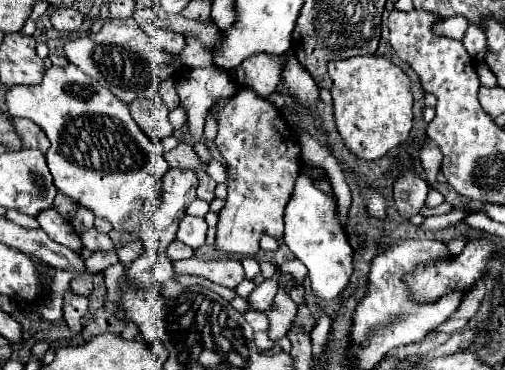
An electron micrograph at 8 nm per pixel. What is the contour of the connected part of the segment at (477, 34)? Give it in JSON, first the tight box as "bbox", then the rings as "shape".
{"bbox":[462,25,486,59],"shape":[[[468,25],[462,41],[464,41],[464,47],[466,47],[466,51],[470,53],[472,59],[476,59],[476,57],[482,59],[484,51],[486,51],[486,41],[484,41],[482,29],[478,29],[476,25]]]}

